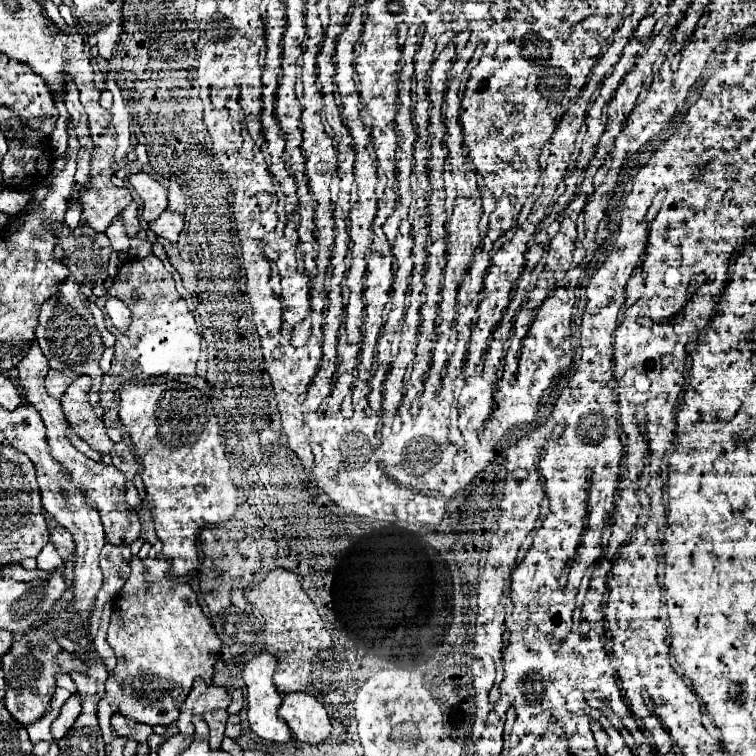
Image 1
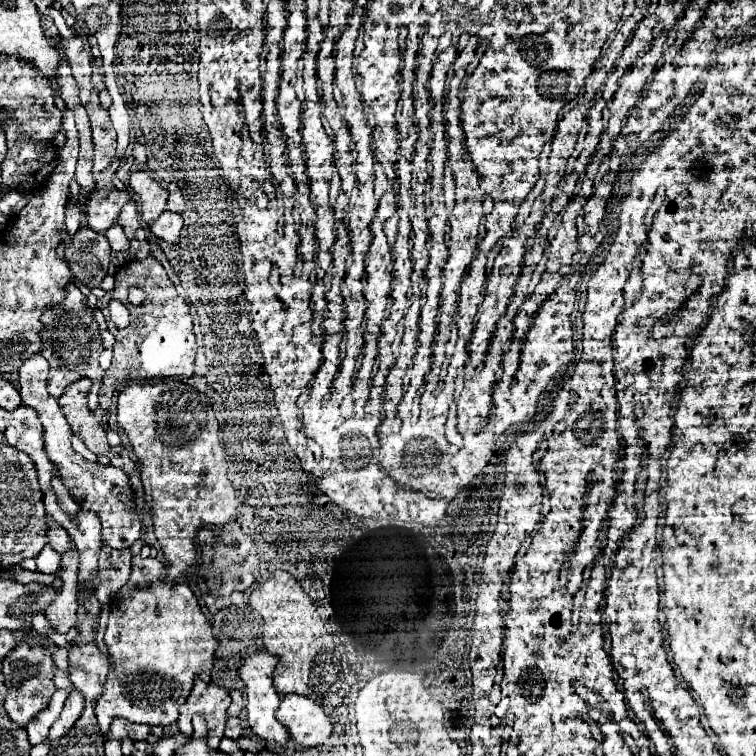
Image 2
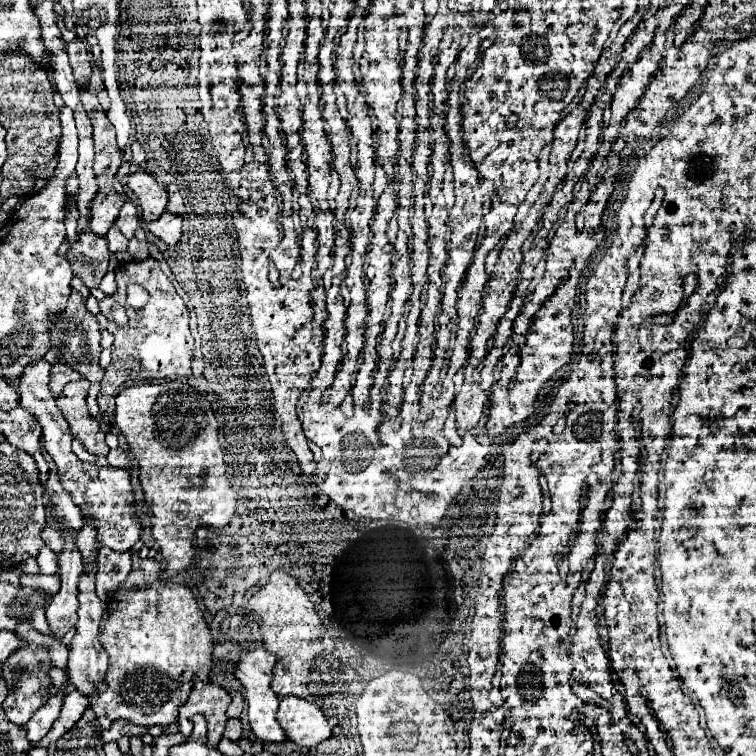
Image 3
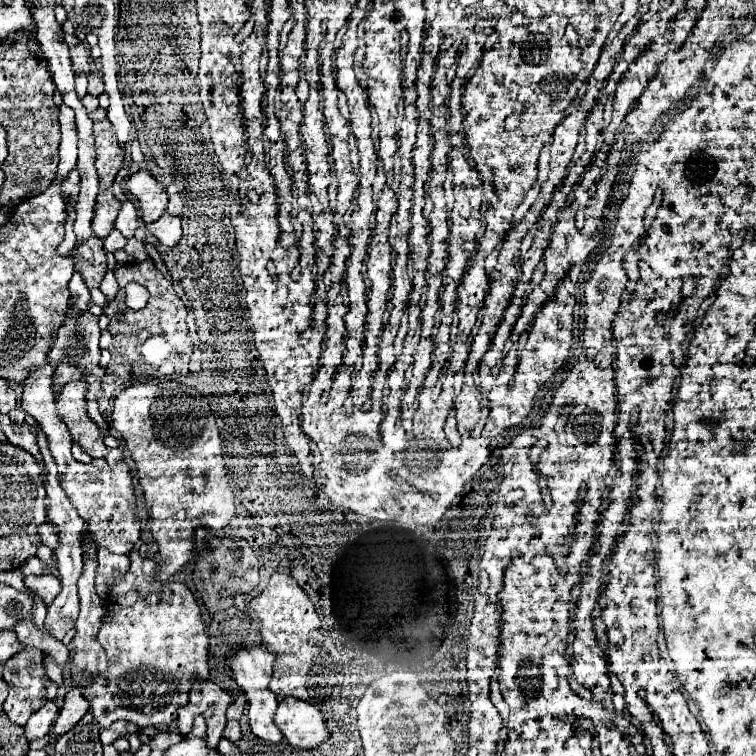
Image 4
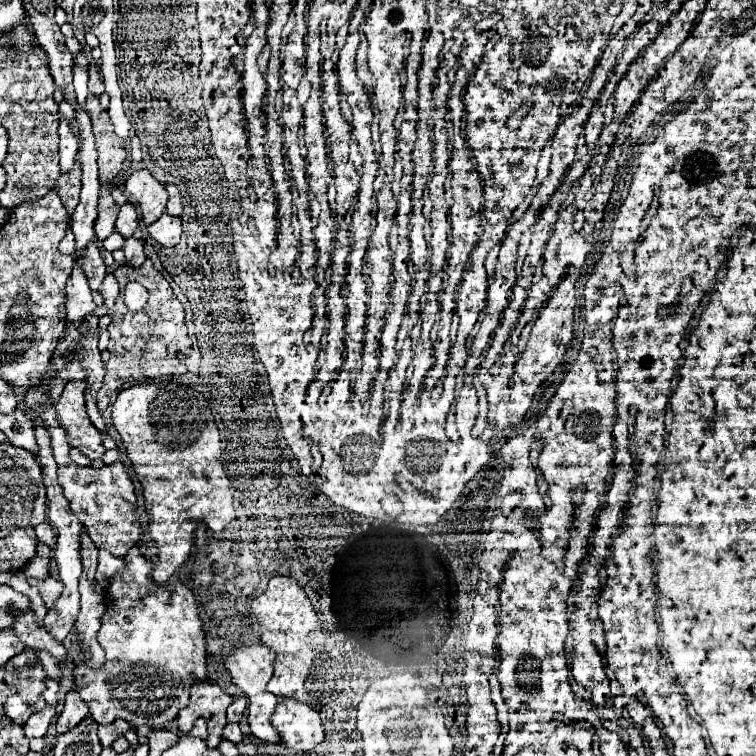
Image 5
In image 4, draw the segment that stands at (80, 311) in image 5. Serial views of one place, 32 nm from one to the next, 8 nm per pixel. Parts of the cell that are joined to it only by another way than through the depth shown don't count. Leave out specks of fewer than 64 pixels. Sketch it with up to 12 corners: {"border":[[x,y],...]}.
{"border":[[74,274],[68,286],[76,296],[76,308],[88,310],[90,290],[86,288],[82,276]]}

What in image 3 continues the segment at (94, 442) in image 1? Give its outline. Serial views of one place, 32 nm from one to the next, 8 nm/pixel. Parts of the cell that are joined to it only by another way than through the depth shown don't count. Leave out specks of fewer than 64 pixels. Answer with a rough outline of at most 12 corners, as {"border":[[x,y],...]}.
{"border":[[88,380],[70,382],[56,402],[74,438],[106,456],[100,422],[86,406]]}

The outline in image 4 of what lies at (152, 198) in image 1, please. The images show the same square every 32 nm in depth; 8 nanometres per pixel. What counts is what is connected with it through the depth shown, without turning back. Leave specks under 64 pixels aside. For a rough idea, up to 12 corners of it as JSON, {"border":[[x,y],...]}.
{"border":[[150,172],[132,174],[126,188],[144,222],[166,212],[168,194]]}

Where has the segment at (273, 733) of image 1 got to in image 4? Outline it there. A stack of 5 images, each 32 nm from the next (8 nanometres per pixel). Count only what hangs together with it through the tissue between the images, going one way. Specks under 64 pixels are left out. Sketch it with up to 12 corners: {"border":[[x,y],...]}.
{"border":[[264,646],[240,650],[234,680],[248,698],[252,732],[282,742],[278,700],[268,690],[276,656]]}

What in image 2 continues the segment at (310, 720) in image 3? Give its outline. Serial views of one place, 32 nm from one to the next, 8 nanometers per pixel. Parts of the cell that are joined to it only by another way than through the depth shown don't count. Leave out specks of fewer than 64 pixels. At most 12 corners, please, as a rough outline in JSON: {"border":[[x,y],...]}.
{"border":[[286,694],[276,718],[300,746],[332,732],[310,696]]}

